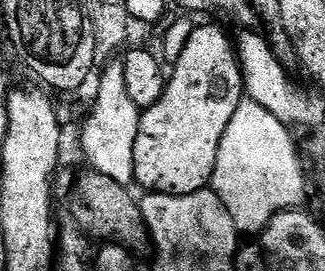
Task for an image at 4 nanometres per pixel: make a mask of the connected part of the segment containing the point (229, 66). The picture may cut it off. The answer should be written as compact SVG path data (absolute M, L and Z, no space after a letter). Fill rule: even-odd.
M199 24L192 31L184 51L180 52L178 61L169 70L163 93L151 106L141 110L135 141L135 182L142 184L143 190L168 195L192 195L207 188L216 167L221 140L243 100L242 71L235 42L220 26Z

